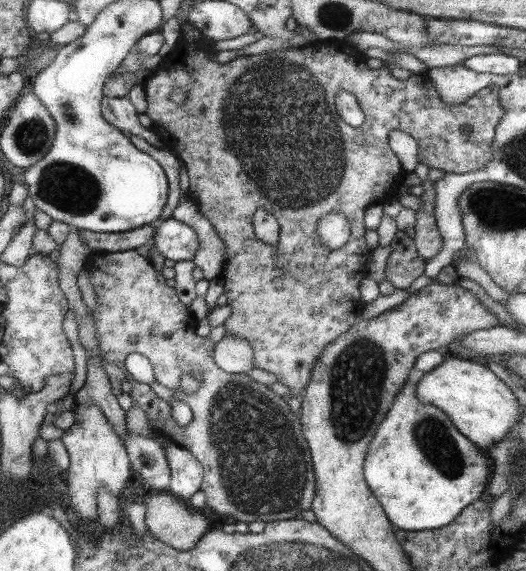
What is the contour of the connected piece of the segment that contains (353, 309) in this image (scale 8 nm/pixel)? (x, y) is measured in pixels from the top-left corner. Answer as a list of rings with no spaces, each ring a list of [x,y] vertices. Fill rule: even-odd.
[[[183,36],[178,39],[173,52],[170,52],[164,59],[160,60],[160,65],[154,70],[154,74],[144,83],[143,88],[146,92],[148,108],[145,114],[153,121],[150,130],[157,133],[162,139],[164,148],[174,152],[187,168],[189,175],[189,195],[196,201],[199,213],[208,219],[216,233],[224,241],[224,253],[226,253],[226,266],[220,272],[219,277],[224,279],[224,295],[227,297],[227,304],[232,307],[230,318],[225,321],[227,335],[236,335],[242,339],[248,339],[254,353],[254,365],[256,368],[263,369],[276,375],[278,383],[286,385],[290,389],[288,397],[300,397],[302,391],[311,381],[312,370],[316,367],[316,360],[323,354],[324,348],[336,341],[340,335],[348,332],[355,322],[360,319],[363,309],[363,301],[360,297],[360,281],[368,278],[366,269],[367,261],[371,249],[366,245],[366,205],[381,204],[382,201],[392,197],[394,187],[398,187],[402,181],[396,181],[396,177],[402,173],[402,165],[398,157],[392,153],[388,147],[388,135],[392,129],[400,129],[412,136],[419,143],[419,161],[428,165],[431,169],[442,169],[448,173],[468,173],[478,170],[478,168],[488,164],[492,160],[491,144],[495,140],[495,127],[505,115],[505,109],[501,107],[499,88],[491,84],[472,98],[460,103],[459,105],[447,105],[437,92],[435,85],[423,74],[412,74],[409,79],[400,81],[391,75],[391,72],[384,65],[378,69],[369,69],[366,65],[367,57],[361,53],[357,45],[344,40],[316,40],[302,48],[283,48],[271,49],[258,55],[238,56],[234,60],[221,64],[211,60],[212,50],[208,42],[199,41],[190,43]],[[182,88],[186,90],[188,99],[185,103],[177,105],[170,101],[172,90]],[[340,91],[348,91],[356,97],[359,107],[365,114],[364,123],[357,128],[349,126],[337,113],[335,98]],[[260,209],[266,209],[270,215],[276,217],[280,226],[280,235],[277,245],[270,245],[260,241],[256,237],[252,225],[254,213]],[[330,213],[344,213],[350,223],[350,239],[346,245],[340,249],[329,249],[320,243],[320,237],[316,233],[318,221]],[[304,285],[328,285],[334,289],[302,289]]]

